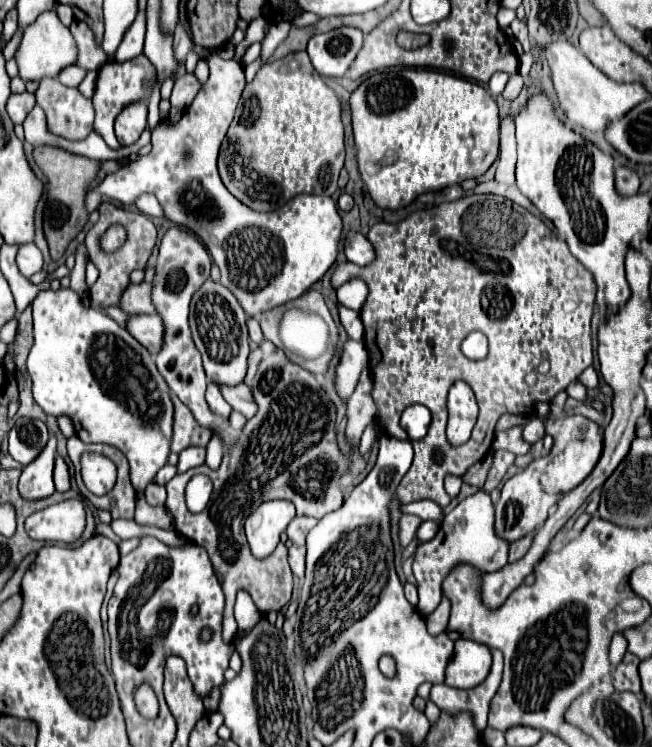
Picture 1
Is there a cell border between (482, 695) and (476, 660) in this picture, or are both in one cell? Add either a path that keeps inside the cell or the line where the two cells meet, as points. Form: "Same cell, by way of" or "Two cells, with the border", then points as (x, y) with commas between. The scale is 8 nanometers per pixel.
Two cells, with the border (444, 683), (448, 687), (463, 689), (464, 691), (470, 691), (470, 689), (479, 687), (487, 679), (492, 666), (490, 647)

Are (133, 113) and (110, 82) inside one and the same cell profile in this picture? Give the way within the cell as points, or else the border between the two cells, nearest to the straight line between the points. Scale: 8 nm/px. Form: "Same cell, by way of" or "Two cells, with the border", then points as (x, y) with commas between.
Two cells, with the border (121, 146), (114, 131), (115, 118), (124, 108), (124, 105), (139, 100), (147, 102)

